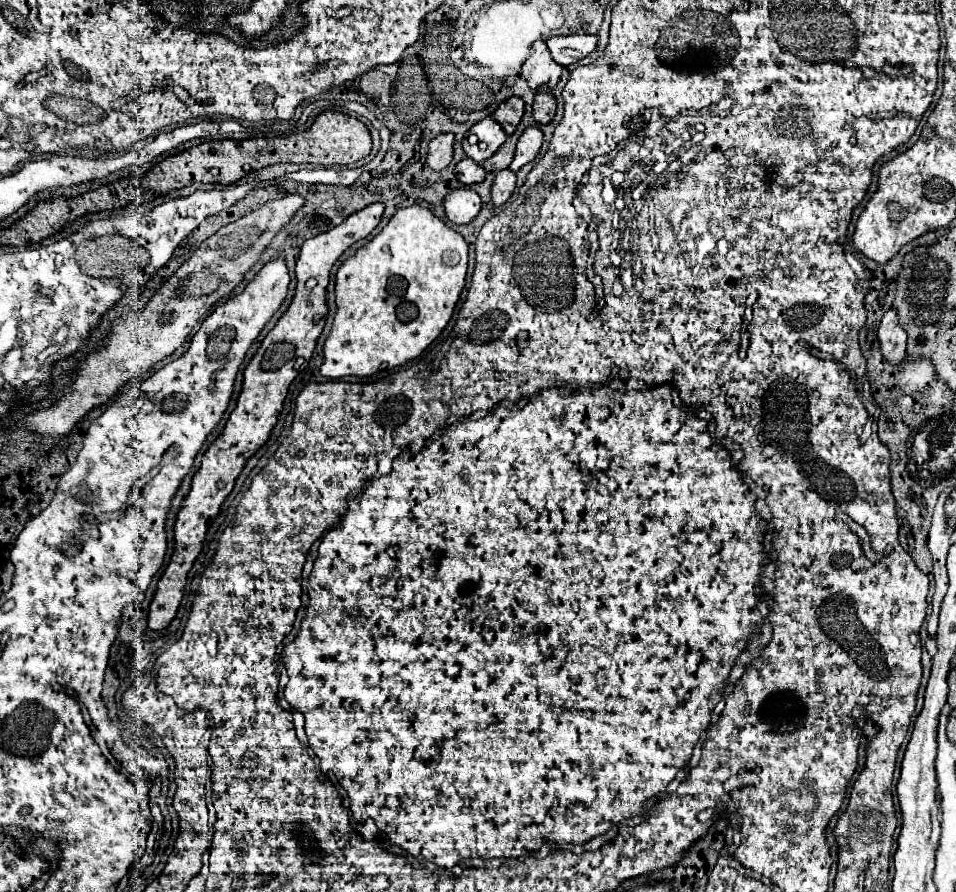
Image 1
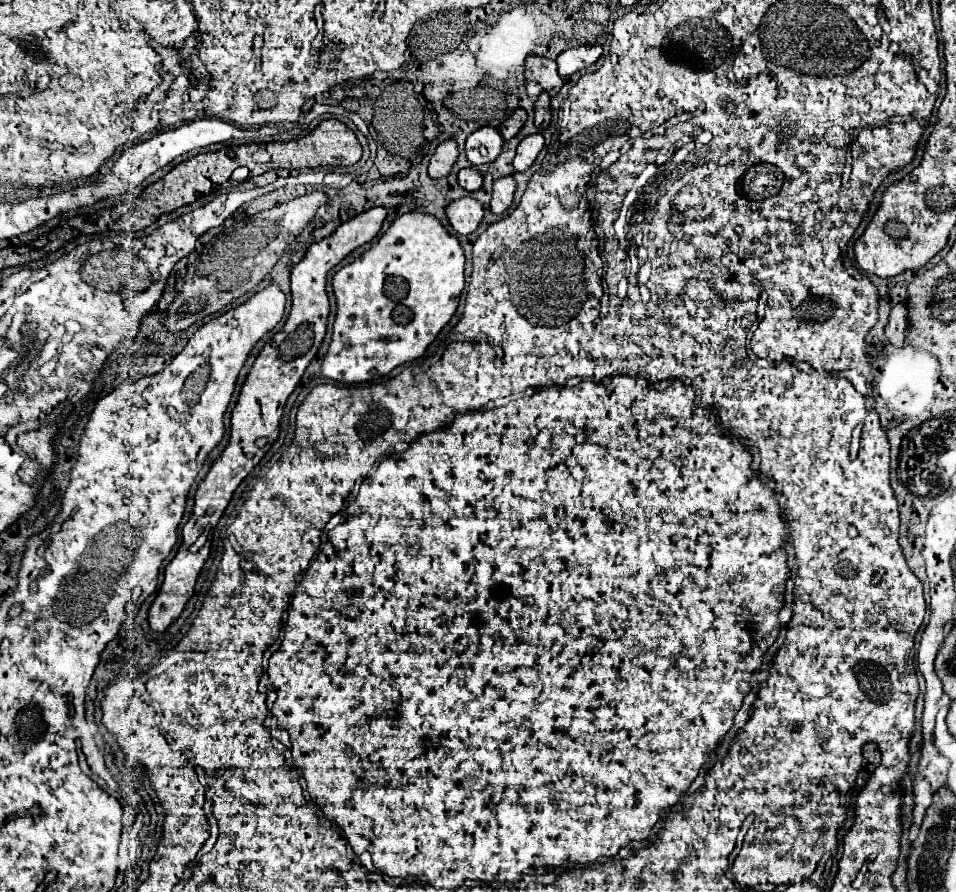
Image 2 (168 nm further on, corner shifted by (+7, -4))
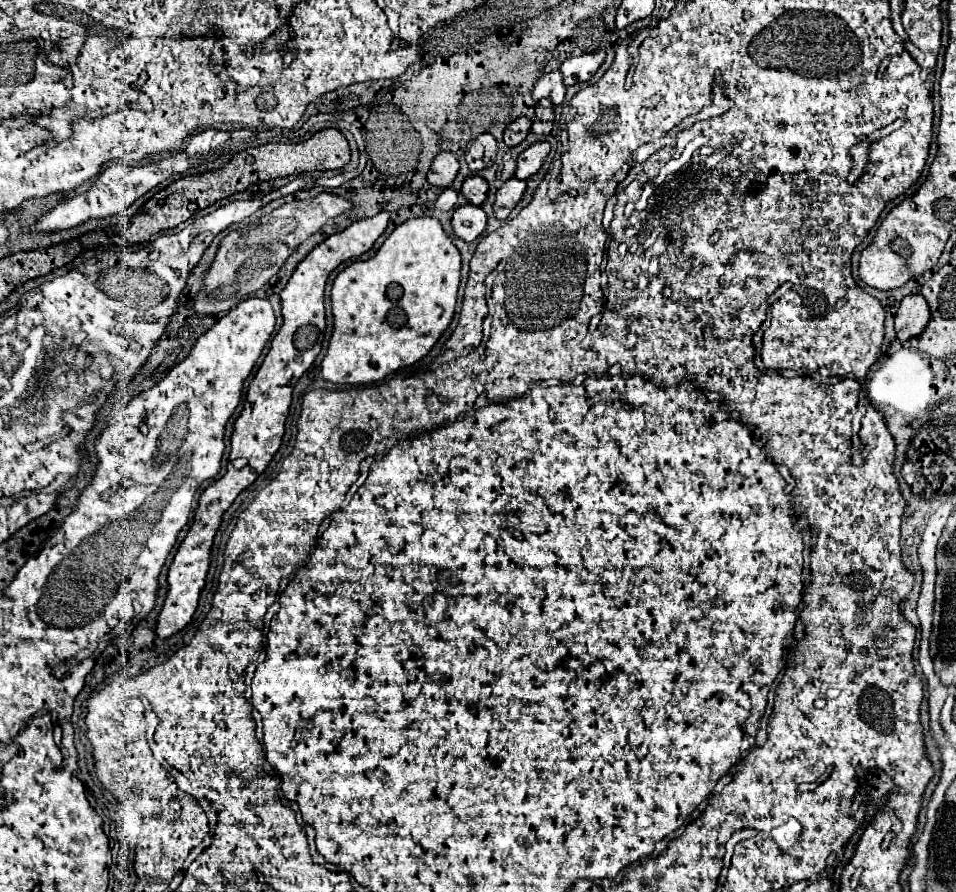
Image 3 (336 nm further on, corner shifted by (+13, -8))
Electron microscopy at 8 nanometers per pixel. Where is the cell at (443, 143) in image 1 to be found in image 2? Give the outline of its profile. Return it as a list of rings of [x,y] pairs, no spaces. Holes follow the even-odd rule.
[[[443,141],[437,145],[431,161],[429,161],[429,175],[433,179],[441,179],[441,177],[447,177],[453,163],[457,161],[457,143],[455,141]]]

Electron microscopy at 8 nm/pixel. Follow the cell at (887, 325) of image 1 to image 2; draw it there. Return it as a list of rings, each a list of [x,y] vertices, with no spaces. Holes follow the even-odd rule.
[[[897,303],[891,309],[889,321],[885,325],[885,337],[891,345],[895,347],[903,347],[905,341],[905,331],[907,331],[907,307],[905,303]]]

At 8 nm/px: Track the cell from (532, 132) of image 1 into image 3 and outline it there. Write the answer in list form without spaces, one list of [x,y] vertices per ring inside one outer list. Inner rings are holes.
[[[537,141],[531,147],[527,147],[517,159],[517,173],[515,173],[515,177],[517,179],[529,179],[535,173],[539,173],[539,169],[541,169],[545,157],[549,155],[549,151],[551,151],[551,145],[545,143],[545,141],[543,143]]]

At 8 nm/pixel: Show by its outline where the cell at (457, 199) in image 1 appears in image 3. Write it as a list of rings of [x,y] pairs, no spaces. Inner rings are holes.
[[[467,203],[467,205],[455,209],[451,225],[453,225],[453,231],[459,239],[471,243],[485,231],[487,213],[481,207]]]

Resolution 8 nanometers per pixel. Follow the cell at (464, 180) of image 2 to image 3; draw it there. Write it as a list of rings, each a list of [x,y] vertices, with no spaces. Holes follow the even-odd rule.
[[[469,175],[463,181],[463,189],[461,189],[465,199],[473,205],[481,205],[487,199],[487,191],[489,191],[489,185],[479,175]]]

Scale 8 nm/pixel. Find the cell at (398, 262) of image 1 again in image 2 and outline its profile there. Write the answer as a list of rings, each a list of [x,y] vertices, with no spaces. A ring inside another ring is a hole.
[[[425,213],[399,215],[369,251],[333,275],[337,315],[329,351],[321,363],[323,377],[339,383],[363,383],[421,357],[457,309],[465,285],[463,265],[465,255],[461,243],[443,229],[437,217]]]

